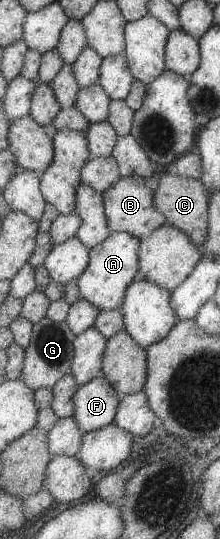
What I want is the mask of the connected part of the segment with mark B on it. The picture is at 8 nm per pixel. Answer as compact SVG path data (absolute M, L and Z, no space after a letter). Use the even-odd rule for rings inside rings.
M141 176L123 177L118 184L111 186L104 193L104 204L112 233L127 232L141 239L168 225L168 219L157 210L153 194L154 191L147 186L147 180Z

